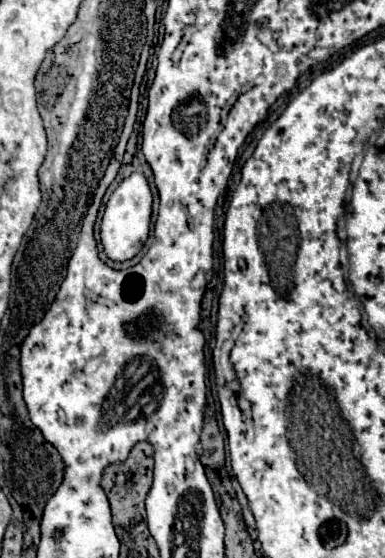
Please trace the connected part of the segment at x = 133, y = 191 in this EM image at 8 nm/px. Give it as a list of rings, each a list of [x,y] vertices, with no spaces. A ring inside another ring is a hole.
[[[133,173],[131,177],[123,179],[119,187],[113,191],[101,219],[101,245],[111,261],[133,259],[143,249],[149,237],[151,205],[153,205],[153,197],[143,173]]]

